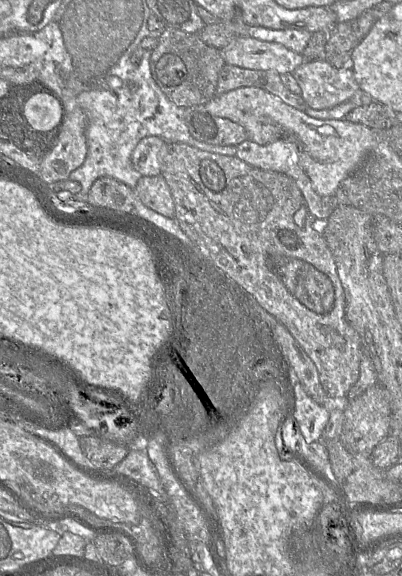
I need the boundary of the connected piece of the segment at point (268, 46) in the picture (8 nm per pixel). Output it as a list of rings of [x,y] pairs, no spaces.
[[[235,37],[221,49],[226,64],[245,69],[274,70],[279,74],[292,73],[305,63],[303,54],[294,52],[280,43],[252,37]]]

